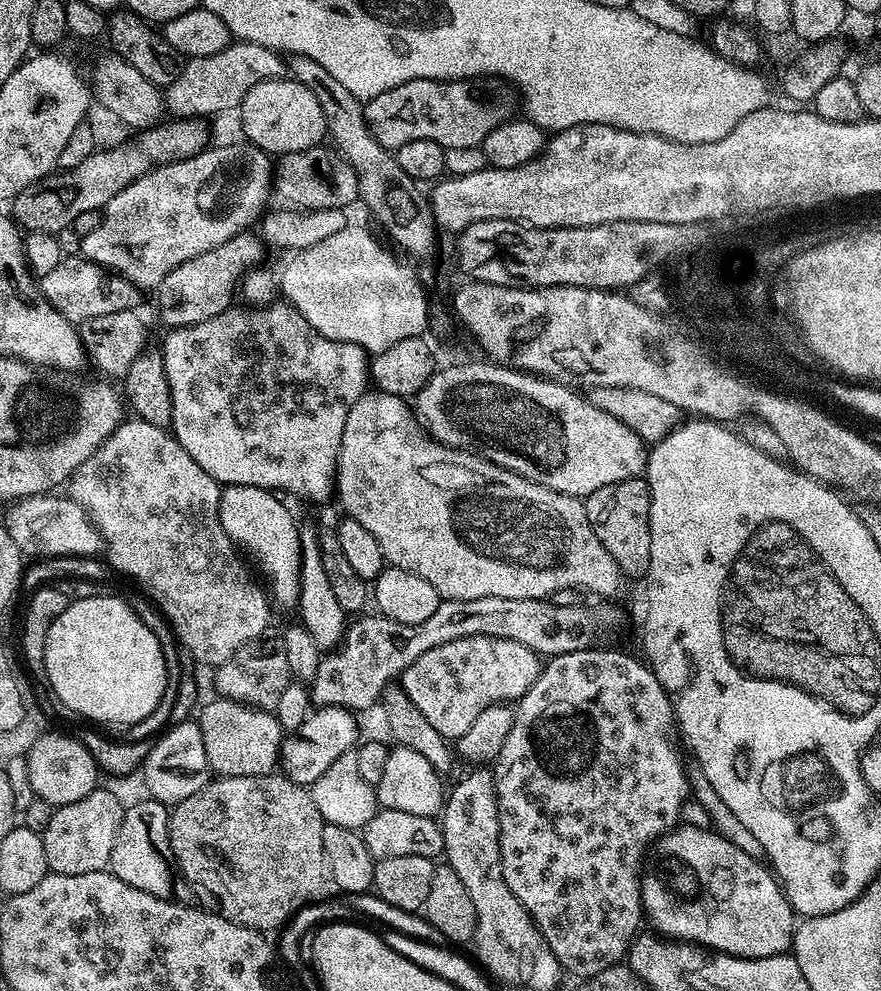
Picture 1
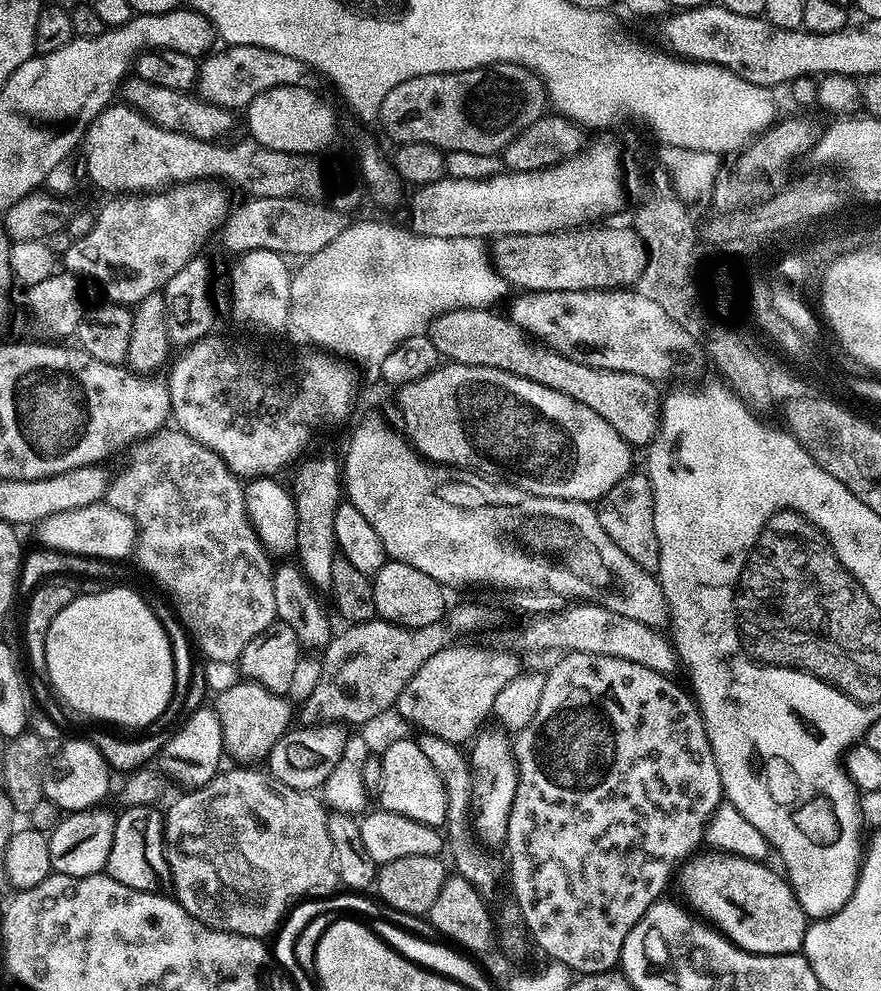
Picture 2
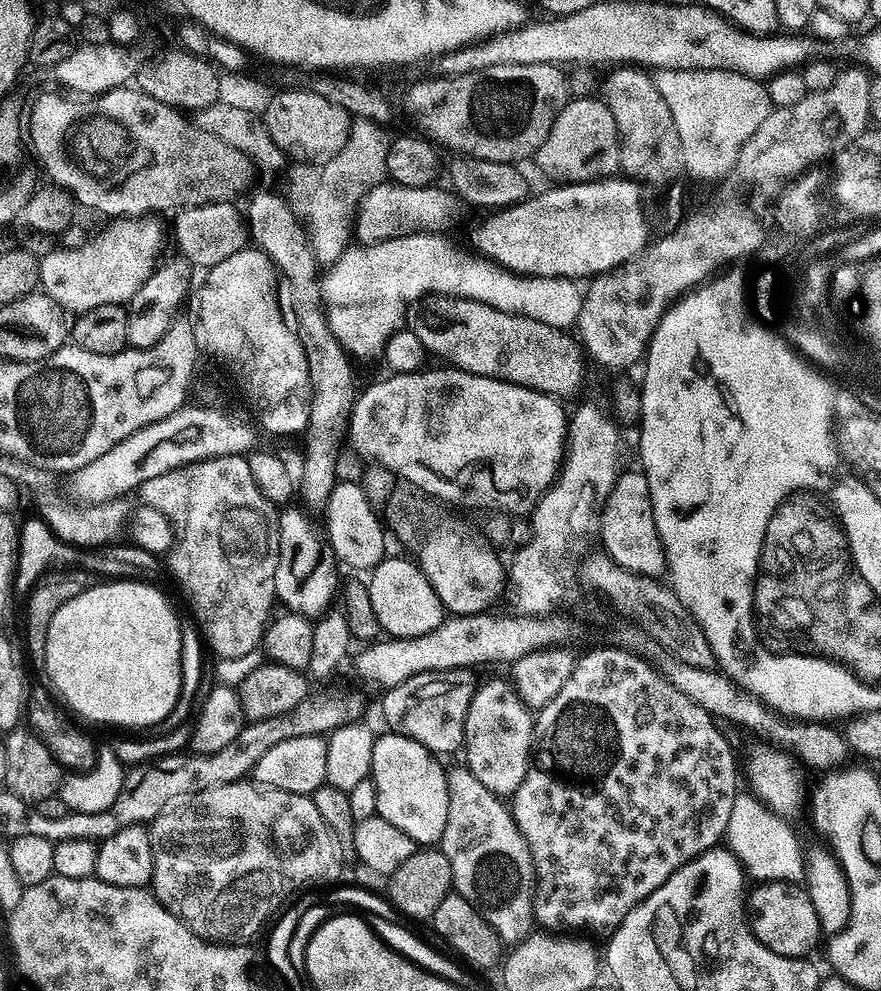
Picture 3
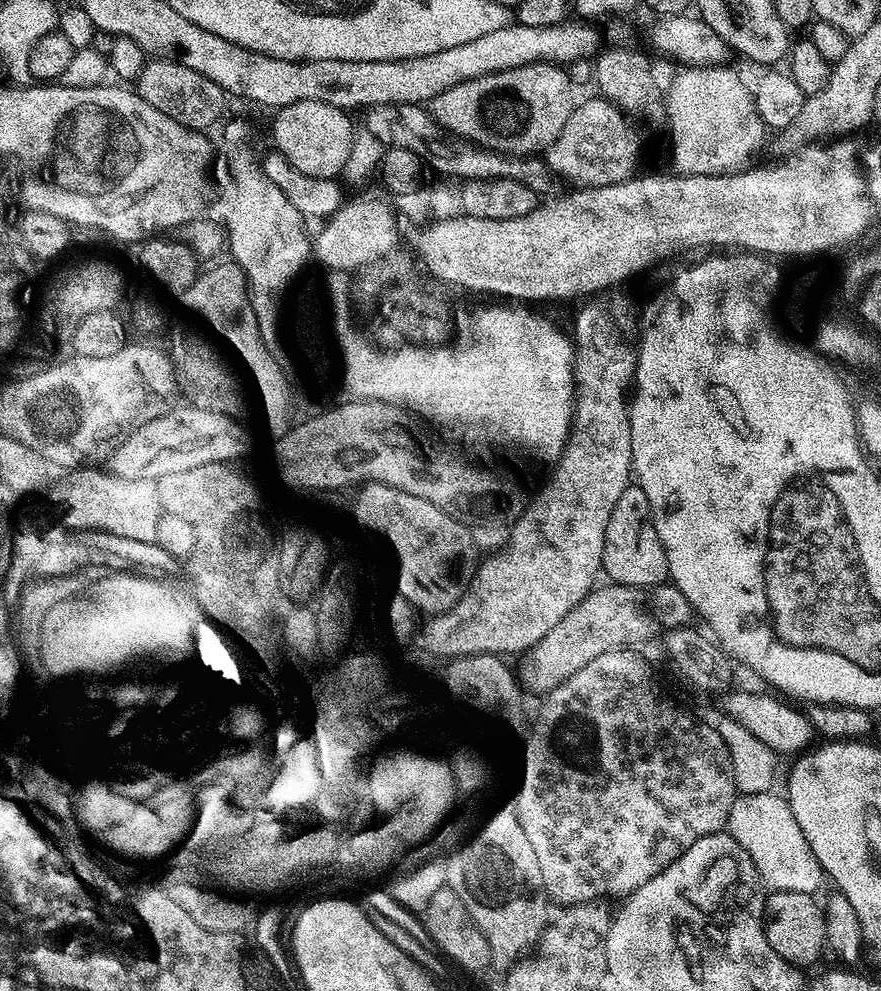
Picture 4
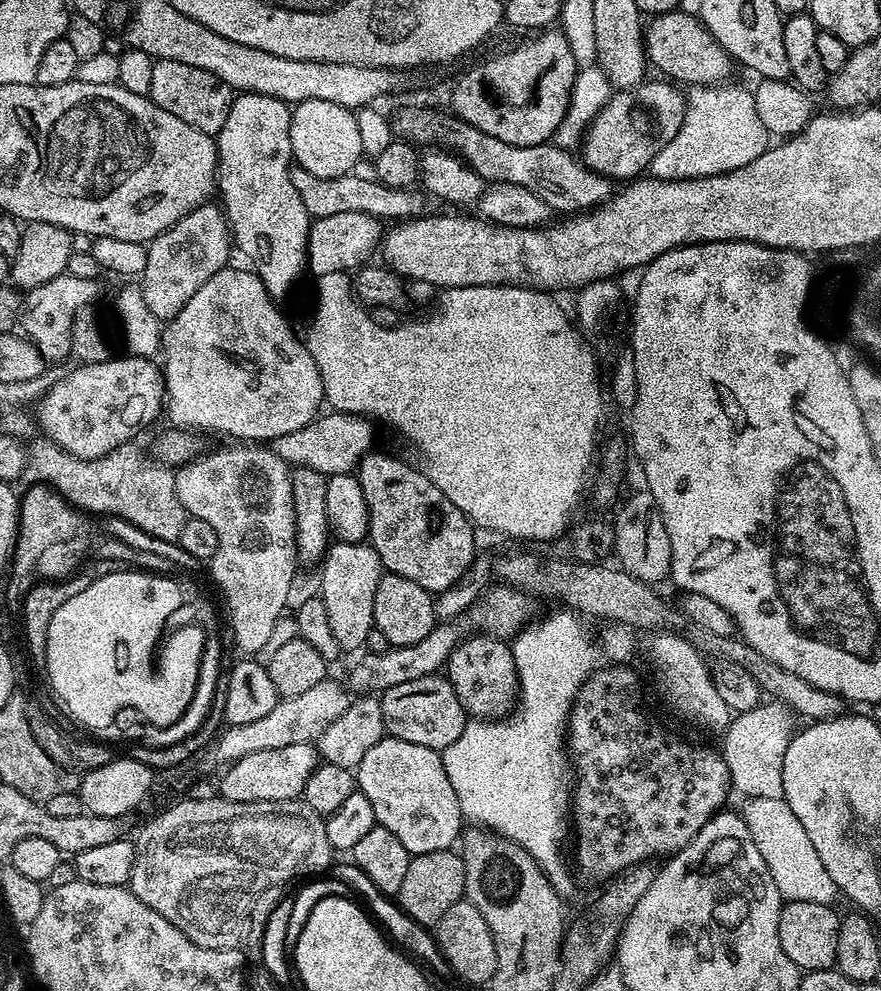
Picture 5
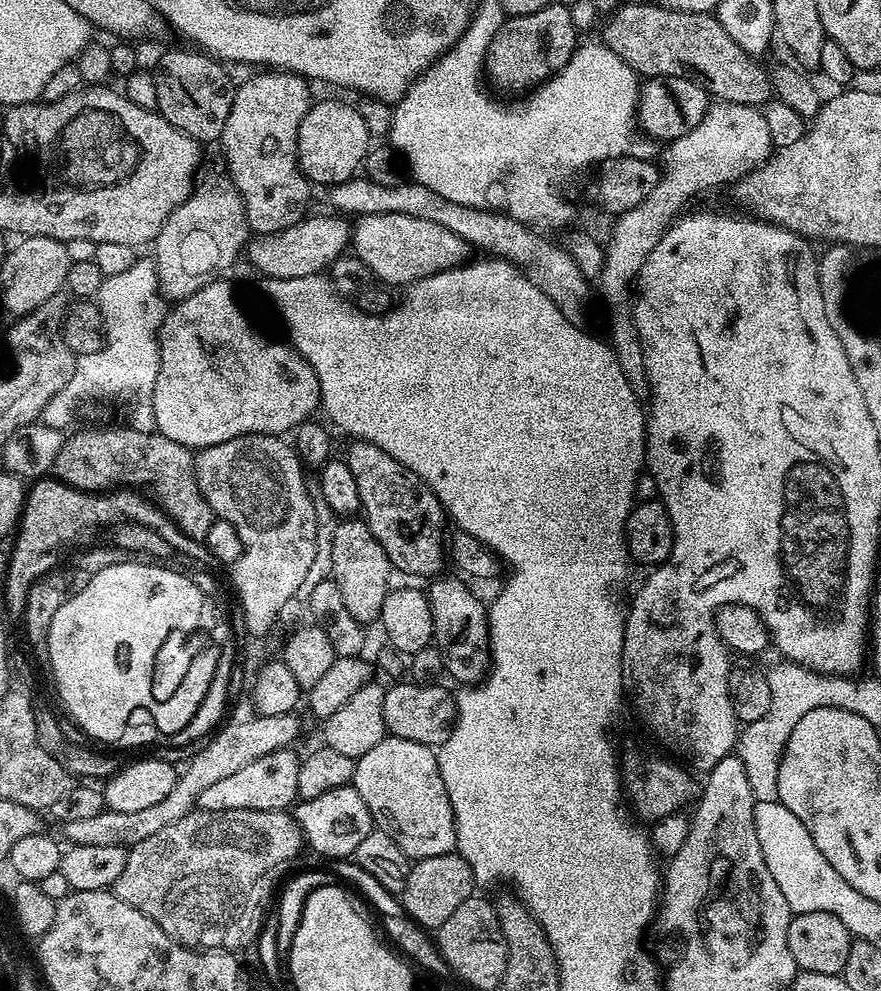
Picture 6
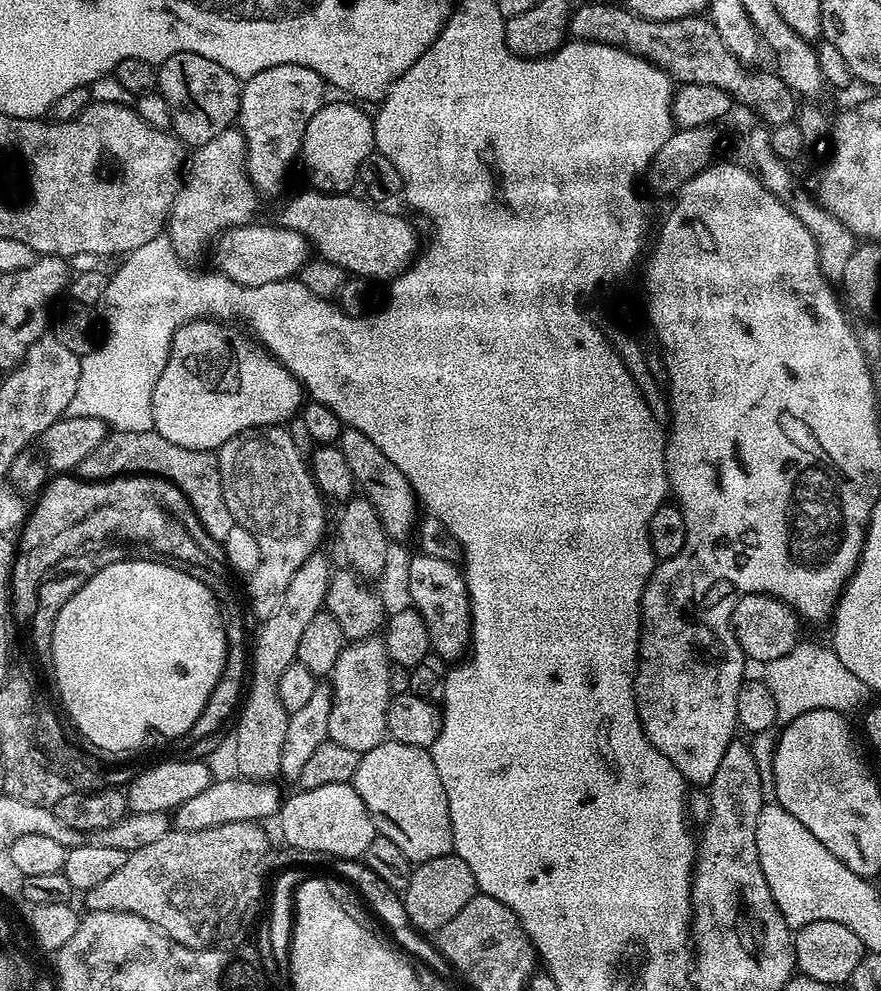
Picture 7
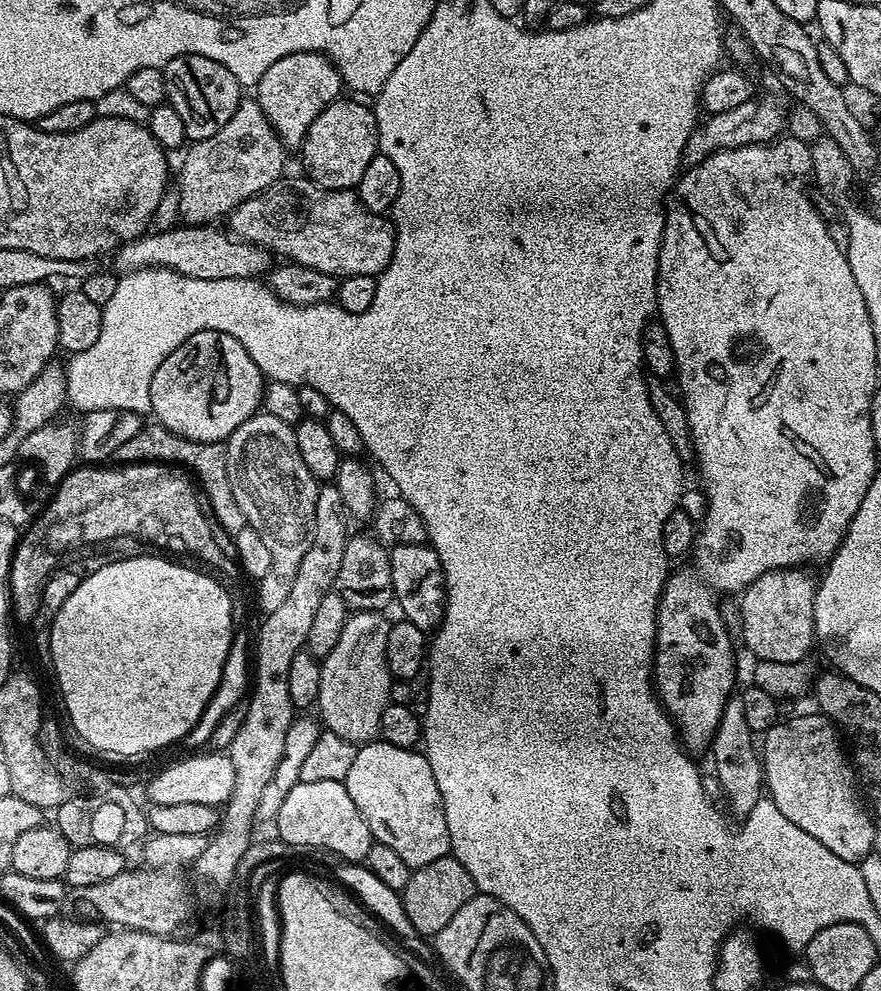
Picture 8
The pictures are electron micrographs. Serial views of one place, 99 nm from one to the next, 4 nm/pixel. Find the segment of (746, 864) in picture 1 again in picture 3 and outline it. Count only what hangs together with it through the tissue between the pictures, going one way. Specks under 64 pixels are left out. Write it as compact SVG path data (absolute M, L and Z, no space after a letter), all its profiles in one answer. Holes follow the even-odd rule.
M770 880L760 882L755 885L756 889L749 891L746 896L746 908L748 923L752 926L752 933L758 938L758 942L762 942L770 950L774 950L774 954L782 954L783 956L795 956L797 958L807 957L808 952L812 952L816 948L816 943L822 939L820 931L820 923L818 922L818 914L814 910L814 902L810 902L807 887L801 886L796 882L785 882L782 880Z

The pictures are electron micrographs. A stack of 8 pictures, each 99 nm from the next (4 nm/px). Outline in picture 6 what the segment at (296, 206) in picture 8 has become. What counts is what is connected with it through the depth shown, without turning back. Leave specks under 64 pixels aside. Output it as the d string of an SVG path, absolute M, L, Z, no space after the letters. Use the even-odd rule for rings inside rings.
M392 213L357 215L350 228L350 248L384 286L407 286L430 274L454 268L469 259L470 251L467 241L435 222Z

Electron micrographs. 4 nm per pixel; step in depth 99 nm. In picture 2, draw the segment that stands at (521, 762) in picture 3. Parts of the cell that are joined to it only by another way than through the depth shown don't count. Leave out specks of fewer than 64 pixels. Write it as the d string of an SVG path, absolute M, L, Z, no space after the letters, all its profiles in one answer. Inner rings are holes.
M485 727L477 731L470 744L474 832L479 843L484 846L503 845L507 841L510 810L514 802L514 794L518 790L518 770L513 737L503 727L496 727Z

